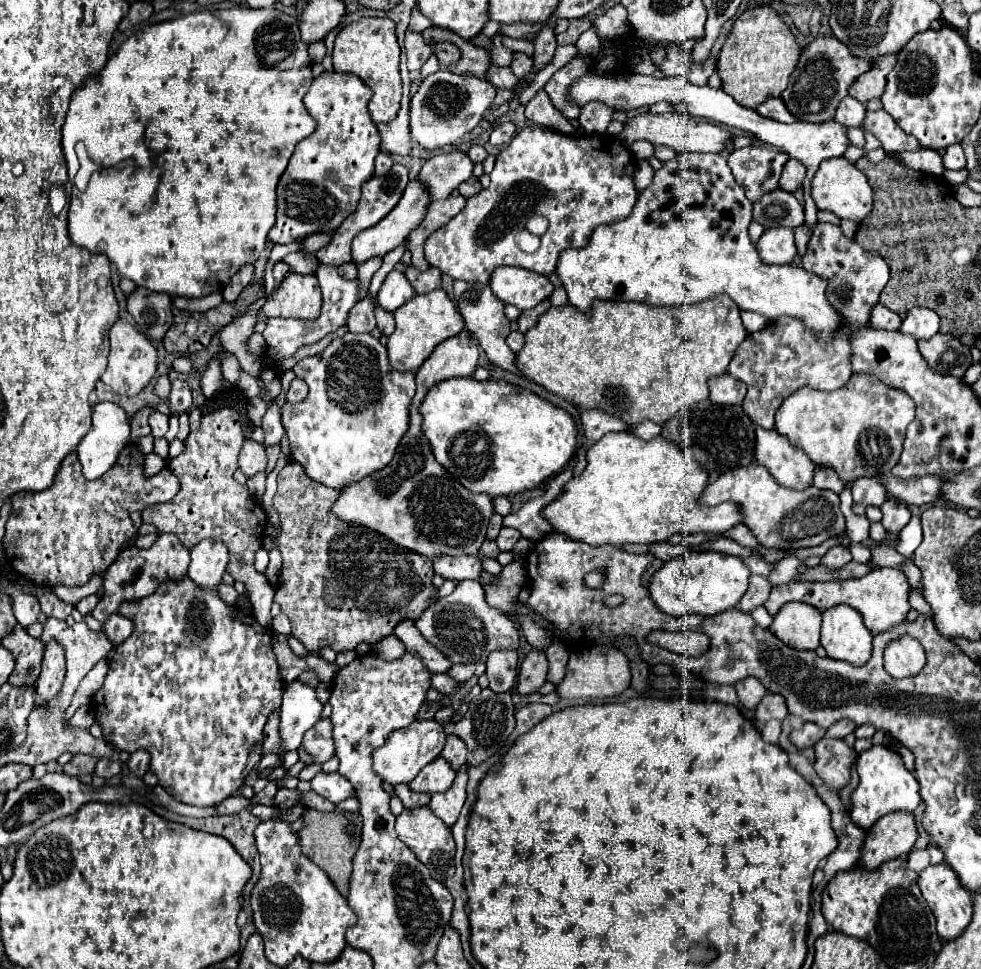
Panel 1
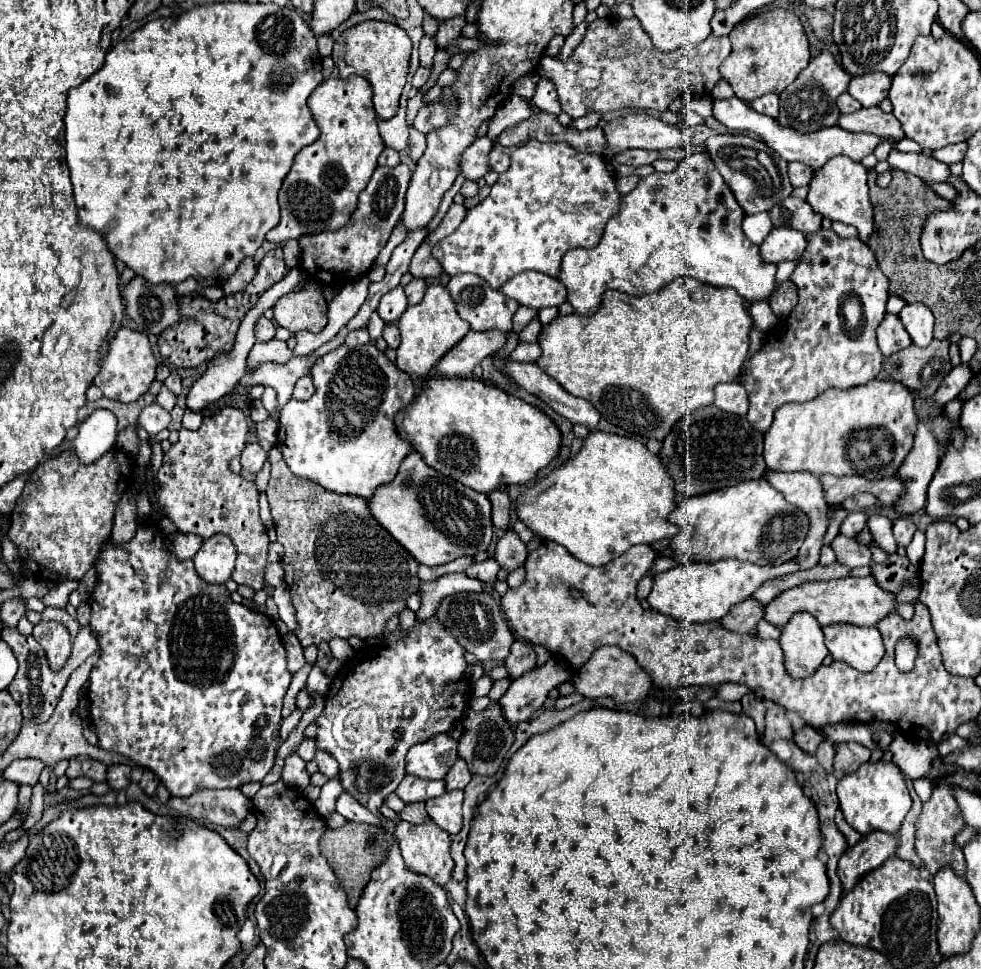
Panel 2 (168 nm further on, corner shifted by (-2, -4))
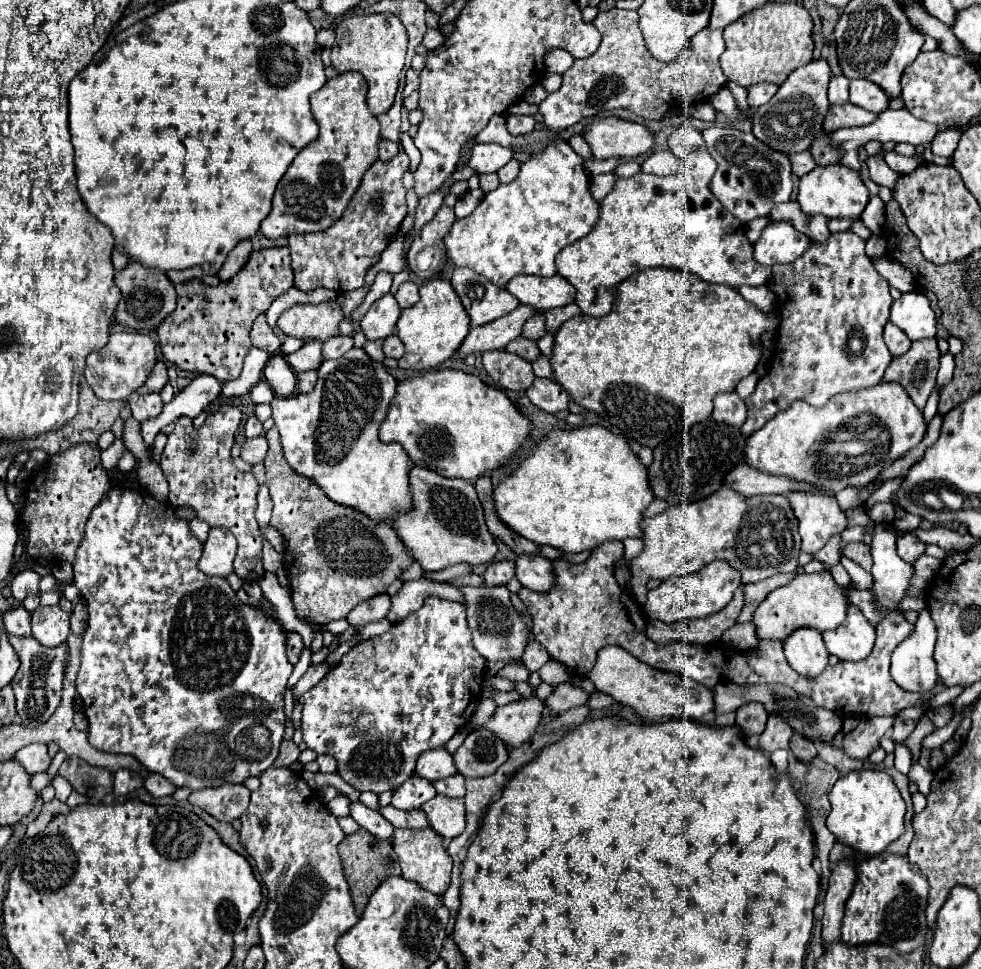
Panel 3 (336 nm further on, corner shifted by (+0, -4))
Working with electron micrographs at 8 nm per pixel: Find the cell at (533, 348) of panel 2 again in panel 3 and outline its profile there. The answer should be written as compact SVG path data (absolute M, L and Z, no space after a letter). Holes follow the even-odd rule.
M542 354L532 362L532 368L534 368L534 374L536 374L536 376L542 376L542 378L550 378L550 376L552 376L550 362L548 362L548 358L542 356Z

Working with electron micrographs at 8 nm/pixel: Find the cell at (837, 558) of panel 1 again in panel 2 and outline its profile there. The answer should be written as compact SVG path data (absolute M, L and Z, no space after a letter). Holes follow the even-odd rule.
M836 536L832 540L832 548L838 556L838 562L848 566L848 568L858 568L858 566L870 566L872 564L872 552L868 546L860 546L856 538L848 536Z

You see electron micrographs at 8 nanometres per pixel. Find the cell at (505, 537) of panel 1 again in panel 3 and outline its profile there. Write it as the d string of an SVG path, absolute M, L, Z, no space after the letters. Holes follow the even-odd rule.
M518 554L516 560L516 578L520 584L524 584L530 590L546 592L554 584L554 574L550 560L544 556L530 556L530 554Z

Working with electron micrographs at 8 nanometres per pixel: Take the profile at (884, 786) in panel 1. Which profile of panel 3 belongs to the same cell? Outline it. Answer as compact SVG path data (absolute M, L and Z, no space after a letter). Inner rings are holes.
M854 770L838 778L830 790L832 812L828 814L828 828L838 842L852 846L858 854L876 856L886 850L888 844L904 834L904 800L894 780L884 770Z

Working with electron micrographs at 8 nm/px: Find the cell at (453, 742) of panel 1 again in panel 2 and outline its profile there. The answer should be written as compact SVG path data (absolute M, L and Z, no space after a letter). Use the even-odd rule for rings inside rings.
M458 758L454 768L446 774L444 782L446 782L446 792L452 792L452 790L462 790L470 780L470 772L468 772L468 766Z

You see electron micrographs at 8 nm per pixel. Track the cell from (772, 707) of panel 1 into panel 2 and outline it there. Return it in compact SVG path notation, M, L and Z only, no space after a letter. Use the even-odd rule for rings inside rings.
M772 704L766 712L766 732L762 736L762 742L766 746L770 746L774 740L778 738L784 738L784 740L790 740L794 736L794 730L792 730L792 724L790 720L786 718L786 710Z

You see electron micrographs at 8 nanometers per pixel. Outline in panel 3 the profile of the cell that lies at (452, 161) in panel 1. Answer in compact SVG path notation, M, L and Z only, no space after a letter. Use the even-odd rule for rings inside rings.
M476 144L470 154L470 168L476 174L490 174L502 168L512 158L512 150L500 144Z

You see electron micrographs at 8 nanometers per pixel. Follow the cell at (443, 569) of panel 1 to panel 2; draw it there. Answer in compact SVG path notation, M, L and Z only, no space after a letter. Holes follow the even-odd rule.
M488 558L488 560L480 562L480 564L472 564L466 570L466 574L470 578L476 578L476 580L482 580L482 582L488 582L488 584L494 584L498 570L500 570L500 564L494 558Z

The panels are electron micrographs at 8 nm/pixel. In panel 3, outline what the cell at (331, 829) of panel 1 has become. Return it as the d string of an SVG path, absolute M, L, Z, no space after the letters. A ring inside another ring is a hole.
M356 830L354 834L348 834L342 844L338 846L338 854L344 866L344 876L348 880L350 886L350 894L356 906L356 914L360 916L368 898L374 894L374 890L378 888L378 884L390 876L400 874L400 864L396 860L396 854L392 850L392 842L390 840L378 840L376 836L372 836L366 830Z

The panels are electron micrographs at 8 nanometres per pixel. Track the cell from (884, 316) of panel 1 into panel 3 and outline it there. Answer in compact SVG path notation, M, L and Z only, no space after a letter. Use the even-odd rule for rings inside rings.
M888 322L884 326L884 342L886 342L886 346L888 346L892 356L902 356L910 348L910 344L912 344L906 338L906 334L900 328L896 328L892 322Z

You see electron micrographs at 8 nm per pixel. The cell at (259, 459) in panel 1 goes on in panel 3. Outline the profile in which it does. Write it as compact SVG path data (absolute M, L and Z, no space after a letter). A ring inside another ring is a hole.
M258 436L258 438L252 438L252 440L244 442L240 458L254 466L254 464L262 464L264 462L266 452L268 452L268 442L266 442L264 436Z

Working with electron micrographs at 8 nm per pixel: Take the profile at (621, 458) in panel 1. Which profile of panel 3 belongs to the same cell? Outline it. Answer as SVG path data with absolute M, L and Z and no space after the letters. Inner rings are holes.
M584 426L584 428L576 428L576 430L556 430L550 432L546 438L542 438L532 454L520 462L520 466L516 468L516 472L512 472L512 476L508 476L504 482L500 482L494 488L494 502L496 502L496 512L498 516L520 536L536 542L536 544L548 544L554 548L560 548L564 552L586 552L586 550L594 550L598 548L598 544L602 542L610 542L610 540L626 540L626 538L640 538L642 536L642 518L644 518L644 510L648 508L648 504L654 500L654 492L650 492L650 480L646 480L648 476L648 468L640 462L640 458L632 452L632 448L628 446L628 442L622 436L612 434L610 430L606 430L604 426Z

